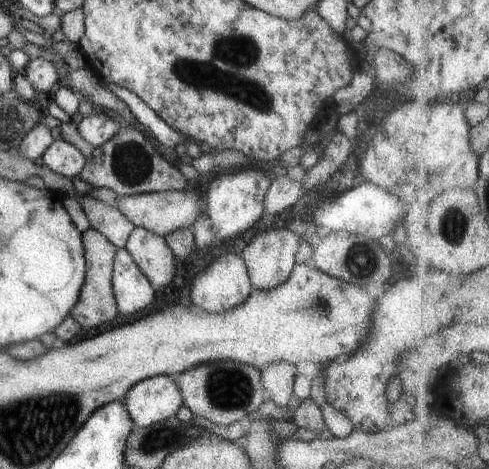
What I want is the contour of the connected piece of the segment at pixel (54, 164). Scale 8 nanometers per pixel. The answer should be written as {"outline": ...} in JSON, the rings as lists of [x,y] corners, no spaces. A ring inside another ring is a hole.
{"outline":[[[63,139],[53,140],[40,157],[43,166],[69,179],[78,175],[85,165],[81,151]]]}

